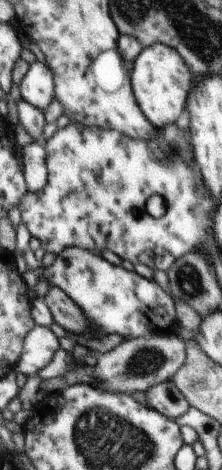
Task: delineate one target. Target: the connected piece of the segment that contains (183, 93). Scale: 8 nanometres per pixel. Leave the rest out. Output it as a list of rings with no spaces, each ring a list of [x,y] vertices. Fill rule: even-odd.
[[[164,43],[143,47],[133,62],[131,85],[139,107],[146,118],[158,129],[176,124],[185,112],[187,97],[193,88],[193,74],[180,53]]]

